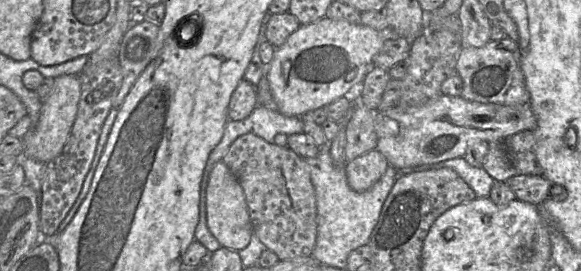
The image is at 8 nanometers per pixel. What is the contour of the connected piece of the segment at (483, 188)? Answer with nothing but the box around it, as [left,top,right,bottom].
[428,157,495,198]

